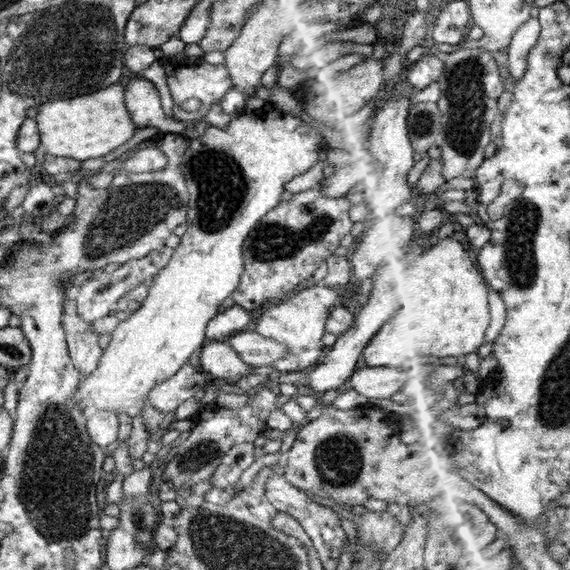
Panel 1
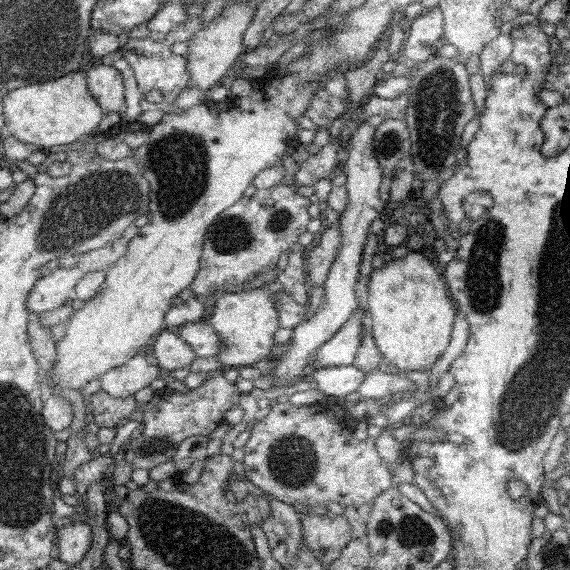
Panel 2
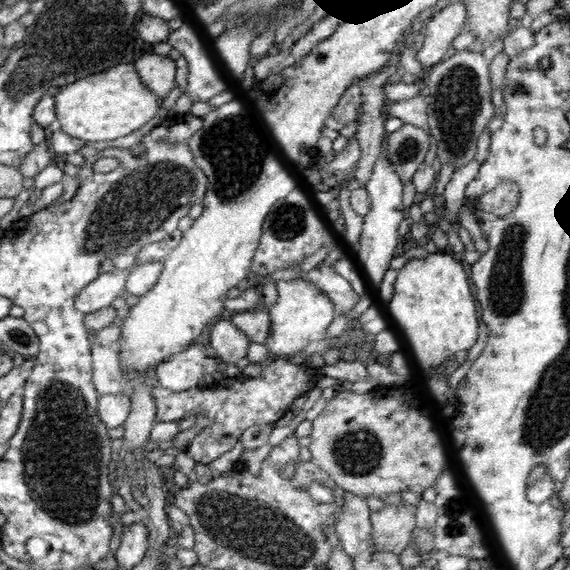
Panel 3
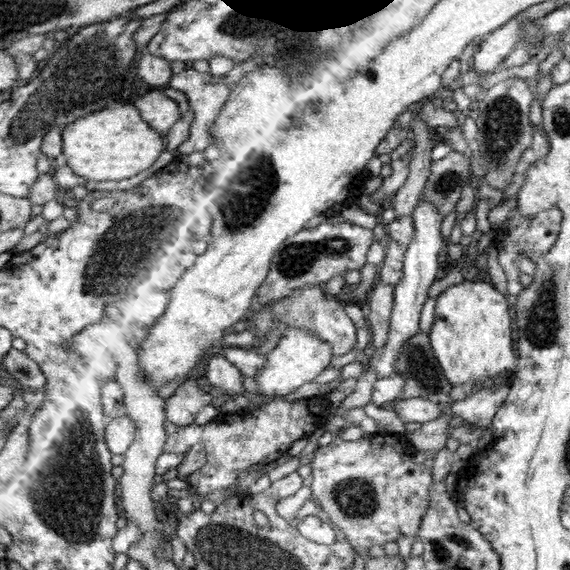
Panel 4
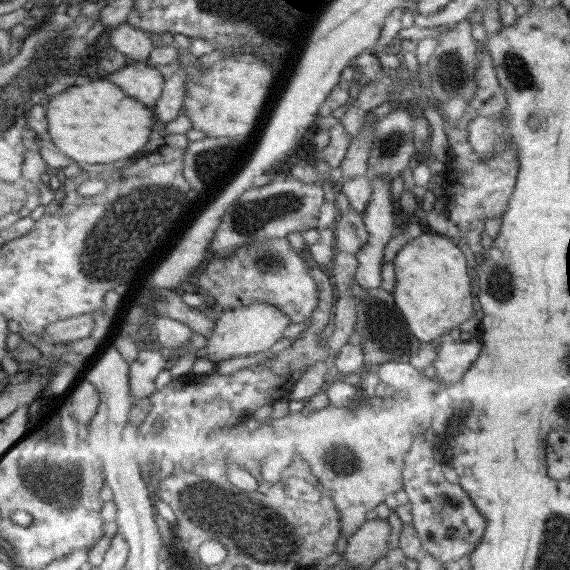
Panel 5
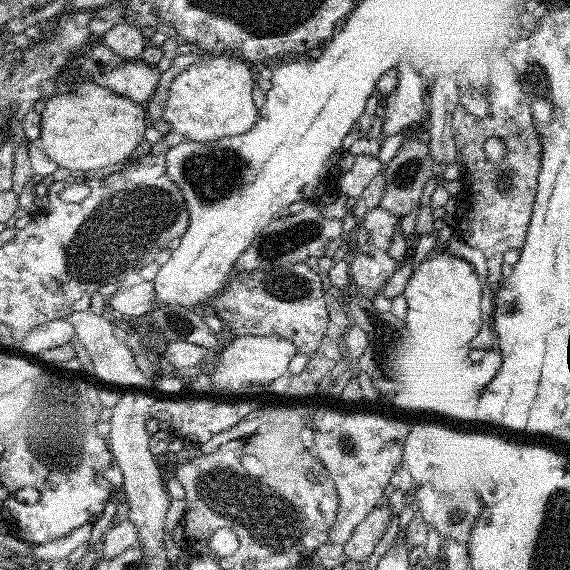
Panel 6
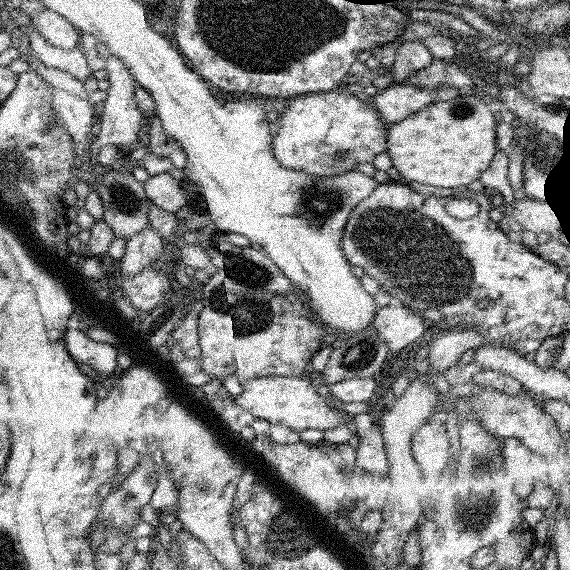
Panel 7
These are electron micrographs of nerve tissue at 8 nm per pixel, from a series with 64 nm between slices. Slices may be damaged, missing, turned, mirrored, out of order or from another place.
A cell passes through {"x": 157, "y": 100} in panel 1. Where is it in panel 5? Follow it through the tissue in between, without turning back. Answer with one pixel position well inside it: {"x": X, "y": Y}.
{"x": 140, "y": 81}

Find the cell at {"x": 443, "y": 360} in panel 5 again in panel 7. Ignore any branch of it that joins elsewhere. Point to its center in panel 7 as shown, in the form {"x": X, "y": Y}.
{"x": 103, "y": 358}

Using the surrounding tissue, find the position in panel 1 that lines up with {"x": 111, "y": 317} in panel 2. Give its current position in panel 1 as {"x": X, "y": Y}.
{"x": 154, "y": 327}

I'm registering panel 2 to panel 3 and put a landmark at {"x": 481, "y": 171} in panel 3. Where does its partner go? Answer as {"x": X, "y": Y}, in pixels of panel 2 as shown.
{"x": 459, "y": 173}

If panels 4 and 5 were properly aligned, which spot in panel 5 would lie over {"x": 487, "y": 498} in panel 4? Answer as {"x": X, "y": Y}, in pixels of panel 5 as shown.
{"x": 472, "y": 454}

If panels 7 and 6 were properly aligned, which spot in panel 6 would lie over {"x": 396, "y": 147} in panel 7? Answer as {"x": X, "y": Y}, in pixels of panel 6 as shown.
{"x": 140, "y": 124}

